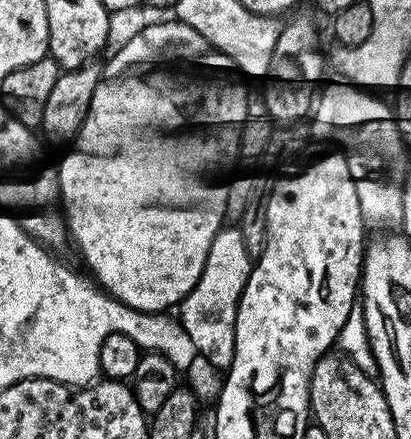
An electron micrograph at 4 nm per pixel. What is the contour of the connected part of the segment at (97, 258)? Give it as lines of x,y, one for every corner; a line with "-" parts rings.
156,22
153,26
144,26
112,59
103,67
98,88
94,88
94,96
90,100
90,112
78,132
75,142
71,143
68,155
58,165
60,179
60,200
64,221
68,223
71,241
76,241
84,262
88,265
87,273
98,283
99,289
112,295
122,304
147,314
159,314
179,307
180,303
198,284
198,276
202,276
202,268
206,264
206,252
210,252
210,244
214,244
214,236
225,225
226,196
228,187
224,173
228,170
232,158
237,157
240,145
240,125
248,115
250,95
244,91
245,83
235,73
228,74
233,64
225,54
221,54
205,40
201,34
194,32
185,22

